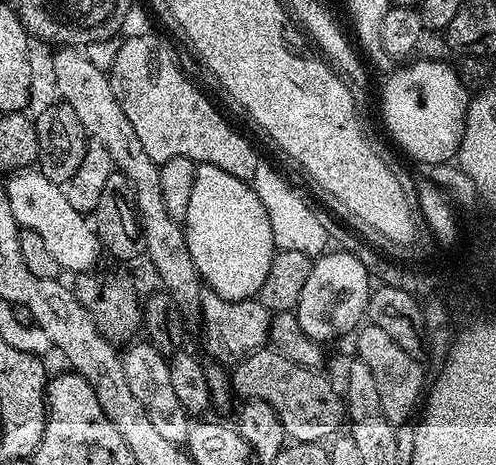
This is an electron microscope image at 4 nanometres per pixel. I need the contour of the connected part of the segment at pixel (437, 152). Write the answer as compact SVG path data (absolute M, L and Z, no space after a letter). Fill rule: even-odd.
M421 57L416 61L397 66L400 68L385 81L384 92L380 95L384 123L393 141L420 165L451 163L460 153L470 92L462 85L451 62Z

